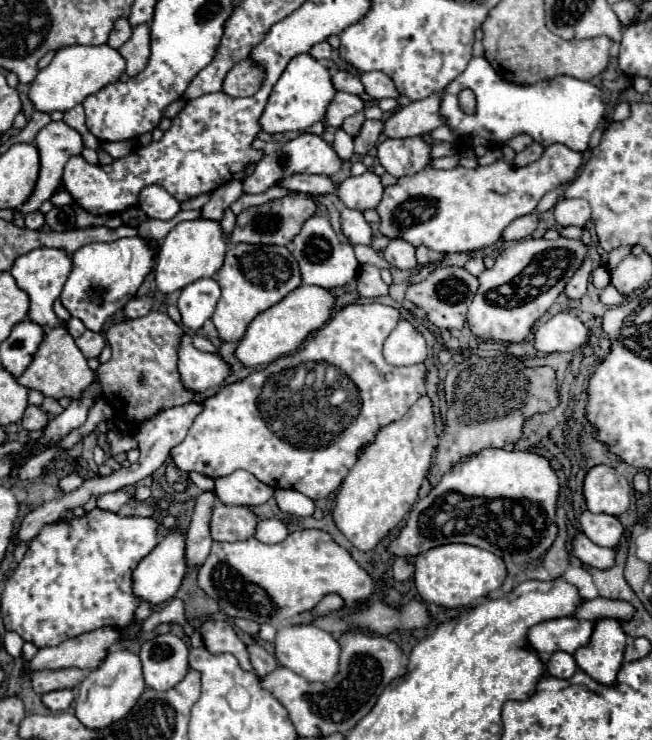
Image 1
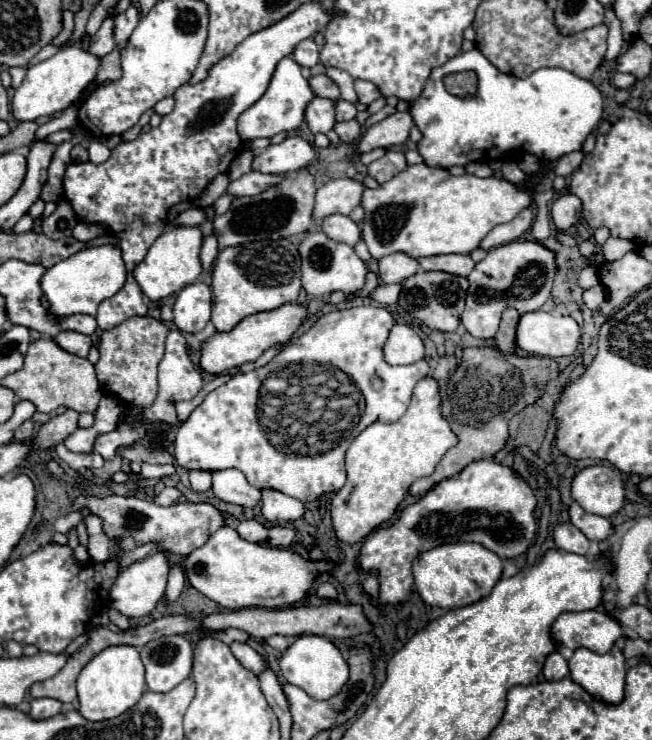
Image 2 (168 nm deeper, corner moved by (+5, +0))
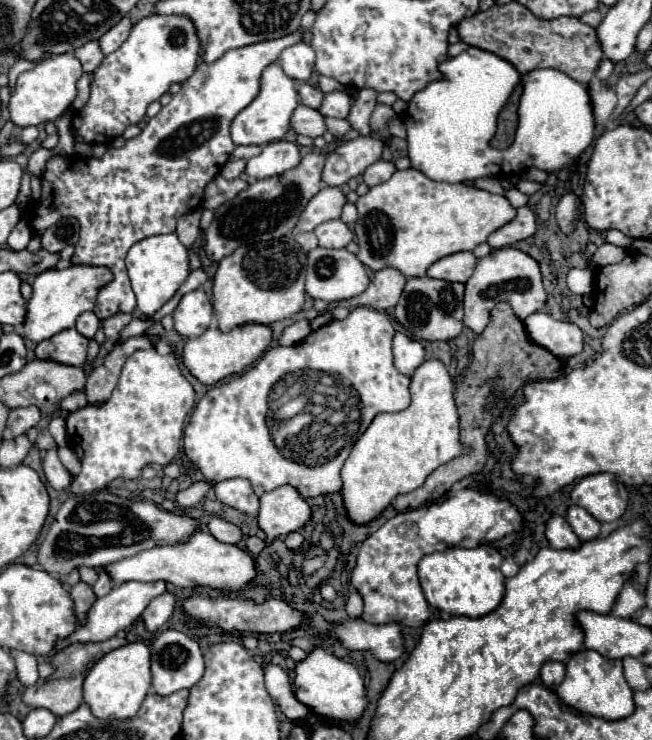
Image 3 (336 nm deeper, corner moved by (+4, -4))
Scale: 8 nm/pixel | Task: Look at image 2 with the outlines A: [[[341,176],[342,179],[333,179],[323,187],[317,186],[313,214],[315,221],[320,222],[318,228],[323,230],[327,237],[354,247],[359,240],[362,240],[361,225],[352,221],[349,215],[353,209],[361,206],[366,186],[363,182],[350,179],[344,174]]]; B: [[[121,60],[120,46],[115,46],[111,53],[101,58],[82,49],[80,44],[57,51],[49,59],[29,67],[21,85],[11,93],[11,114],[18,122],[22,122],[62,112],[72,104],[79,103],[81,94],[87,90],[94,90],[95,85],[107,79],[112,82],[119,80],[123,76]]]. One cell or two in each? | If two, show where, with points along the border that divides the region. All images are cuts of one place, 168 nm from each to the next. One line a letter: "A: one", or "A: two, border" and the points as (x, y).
A: two, border (348, 216), (334, 212), (319, 221)
B: two, border (101, 58), (96, 77), (87, 86), (87, 89)

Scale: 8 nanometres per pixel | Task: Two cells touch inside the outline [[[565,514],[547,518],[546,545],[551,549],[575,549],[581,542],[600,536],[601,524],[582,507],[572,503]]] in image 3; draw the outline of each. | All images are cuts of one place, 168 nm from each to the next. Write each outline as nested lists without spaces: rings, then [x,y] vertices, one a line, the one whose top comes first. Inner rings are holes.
[[[572,503],[565,514],[565,519],[581,542],[600,536],[601,524],[582,507]]]
[[[551,514],[545,525],[546,545],[551,549],[575,549],[581,545],[565,516]]]

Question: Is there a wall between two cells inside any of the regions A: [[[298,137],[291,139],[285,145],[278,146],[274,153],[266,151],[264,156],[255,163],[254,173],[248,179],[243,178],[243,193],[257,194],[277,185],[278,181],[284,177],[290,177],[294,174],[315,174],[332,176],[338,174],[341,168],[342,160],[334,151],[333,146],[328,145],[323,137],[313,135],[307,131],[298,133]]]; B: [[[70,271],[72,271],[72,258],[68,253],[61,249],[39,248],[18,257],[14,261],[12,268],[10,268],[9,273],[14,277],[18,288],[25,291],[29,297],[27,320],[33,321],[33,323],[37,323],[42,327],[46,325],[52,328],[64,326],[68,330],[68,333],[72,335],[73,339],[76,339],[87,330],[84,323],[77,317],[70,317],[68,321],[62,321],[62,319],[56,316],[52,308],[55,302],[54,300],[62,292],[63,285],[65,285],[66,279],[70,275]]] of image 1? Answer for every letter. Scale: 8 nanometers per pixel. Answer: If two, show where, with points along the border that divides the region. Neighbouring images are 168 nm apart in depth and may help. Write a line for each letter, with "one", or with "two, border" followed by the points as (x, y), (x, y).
A: one
B: one

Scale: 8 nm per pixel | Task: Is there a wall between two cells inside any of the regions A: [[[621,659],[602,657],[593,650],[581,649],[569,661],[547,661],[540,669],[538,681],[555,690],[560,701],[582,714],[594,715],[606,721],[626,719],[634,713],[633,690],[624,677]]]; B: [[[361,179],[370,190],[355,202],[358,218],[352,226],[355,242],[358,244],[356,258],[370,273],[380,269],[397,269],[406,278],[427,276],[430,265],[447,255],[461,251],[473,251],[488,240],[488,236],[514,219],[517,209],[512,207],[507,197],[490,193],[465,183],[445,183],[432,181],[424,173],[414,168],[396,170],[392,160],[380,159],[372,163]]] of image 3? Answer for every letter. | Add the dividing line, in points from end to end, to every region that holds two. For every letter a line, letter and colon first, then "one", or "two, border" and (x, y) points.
A: two, border (565, 663), (564, 678), (555, 687), (555, 690)
B: two, border (397, 170), (385, 181), (369, 187)

